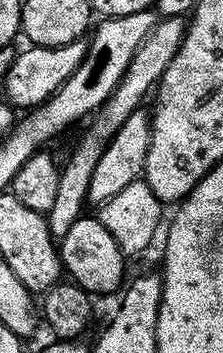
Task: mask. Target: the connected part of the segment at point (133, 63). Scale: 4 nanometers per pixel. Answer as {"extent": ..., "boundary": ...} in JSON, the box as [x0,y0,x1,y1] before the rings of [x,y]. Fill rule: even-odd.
{"extent":[54,16,188,234],"boundary":[[[165,16],[157,19],[150,34],[146,34],[142,46],[138,46],[138,50],[134,52],[134,58],[130,58],[130,66],[126,66],[126,74],[122,74],[118,86],[91,117],[92,125],[81,134],[80,141],[73,146],[68,161],[63,161],[60,170],[58,194],[54,194],[54,207],[56,212],[60,212],[60,228],[56,228],[56,232],[66,234],[64,228],[70,230],[70,226],[74,226],[74,222],[80,219],[86,208],[90,190],[90,174],[94,174],[94,166],[98,166],[98,158],[102,158],[114,134],[118,134],[122,122],[126,122],[126,118],[130,118],[130,114],[134,114],[134,110],[145,103],[144,99],[147,96],[149,99],[150,93],[160,83],[166,66],[170,66],[174,54],[178,54],[178,46],[182,46],[182,38],[187,29],[188,20],[185,17]]]}

